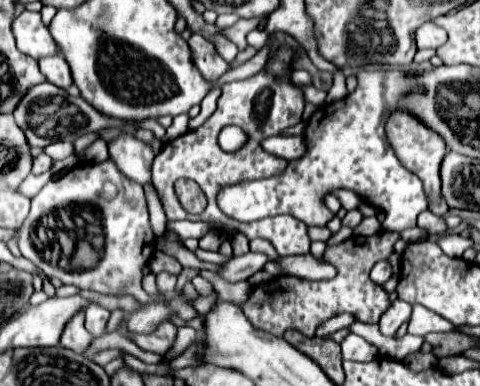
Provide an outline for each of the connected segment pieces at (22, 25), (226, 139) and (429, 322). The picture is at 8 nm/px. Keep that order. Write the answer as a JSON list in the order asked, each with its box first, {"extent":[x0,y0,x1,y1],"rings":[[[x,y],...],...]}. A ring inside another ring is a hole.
[{"extent":[12,11,60,59],"rings":[[[22,11],[12,23],[12,31],[16,37],[18,49],[22,53],[30,55],[32,59],[52,57],[52,55],[60,53],[50,31],[48,31],[48,27],[42,23],[40,13]]]},{"extent":[218,125,246,151],"rings":[[[228,125],[224,127],[224,131],[220,131],[218,143],[224,151],[238,151],[238,147],[246,143],[246,133],[236,125]]]},{"extent":[408,305,456,335],"rings":[[[412,305],[412,317],[408,323],[408,333],[426,335],[432,331],[456,331],[454,325],[444,321],[440,315],[434,315],[422,305]]]}]

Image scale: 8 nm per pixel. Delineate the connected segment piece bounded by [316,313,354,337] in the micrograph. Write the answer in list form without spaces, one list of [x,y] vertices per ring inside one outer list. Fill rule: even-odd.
[[[350,313],[334,315],[334,317],[330,317],[330,319],[326,319],[324,323],[318,325],[316,335],[318,335],[318,337],[324,337],[324,335],[328,335],[328,333],[332,333],[332,331],[338,331],[338,329],[342,329],[342,327],[348,327],[352,321],[354,321],[354,317],[352,317]]]

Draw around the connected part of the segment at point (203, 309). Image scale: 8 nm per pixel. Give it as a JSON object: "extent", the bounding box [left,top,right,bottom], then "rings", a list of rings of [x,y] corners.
{"extent":[192,293,218,314],"rings":[[[215,293],[207,297],[199,296],[192,304],[192,307],[198,311],[199,314],[205,314],[214,307],[217,300],[218,297]]]}

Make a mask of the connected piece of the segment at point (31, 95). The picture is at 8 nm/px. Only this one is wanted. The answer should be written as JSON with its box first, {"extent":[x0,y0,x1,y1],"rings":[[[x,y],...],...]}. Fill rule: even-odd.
{"extent":[14,81,126,149],"rings":[[[44,81],[28,91],[28,95],[20,101],[20,105],[14,111],[14,119],[18,127],[26,133],[26,139],[30,147],[40,147],[44,149],[46,145],[54,141],[74,141],[80,135],[94,133],[106,127],[122,127],[126,121],[108,117],[100,111],[96,111],[90,103],[86,103],[82,97],[68,97],[64,89],[58,89],[56,85]]]}

